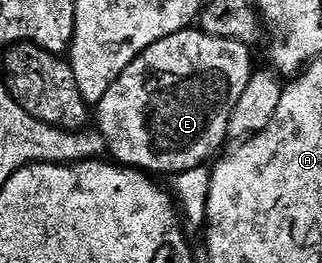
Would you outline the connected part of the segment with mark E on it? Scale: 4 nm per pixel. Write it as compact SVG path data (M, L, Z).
M199 28L179 30L174 32L174 36L166 36L162 40L158 40L158 44L150 44L150 48L146 48L146 52L142 56L138 56L134 60L134 64L130 64L130 68L126 68L126 72L122 72L122 76L118 76L118 80L114 80L110 92L106 92L106 96L102 96L102 100L94 108L94 122L99 129L100 135L104 138L107 153L119 165L130 166L134 170L143 170L152 176L161 176L160 174L175 176L211 163L221 153L220 145L229 141L230 116L234 116L234 108L238 108L238 100L242 97L242 92L246 92L246 84L250 84L254 73L252 53L253 51L249 46L238 40L210 36Z

